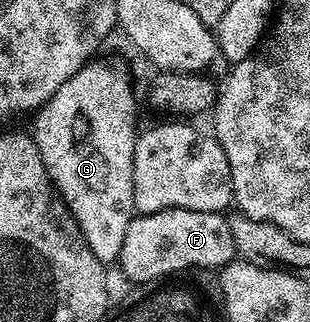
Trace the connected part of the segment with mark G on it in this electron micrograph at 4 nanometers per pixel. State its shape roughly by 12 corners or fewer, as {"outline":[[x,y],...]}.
{"outline":[[96,62],[30,134],[94,257],[134,218],[132,83]]}

